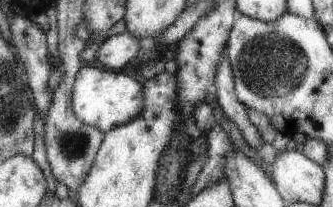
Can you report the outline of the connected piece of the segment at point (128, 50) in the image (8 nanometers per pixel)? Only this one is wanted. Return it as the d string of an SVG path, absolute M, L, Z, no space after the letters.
M126 30L104 40L98 49L97 60L106 69L120 70L128 62L132 62L138 52L140 39Z

